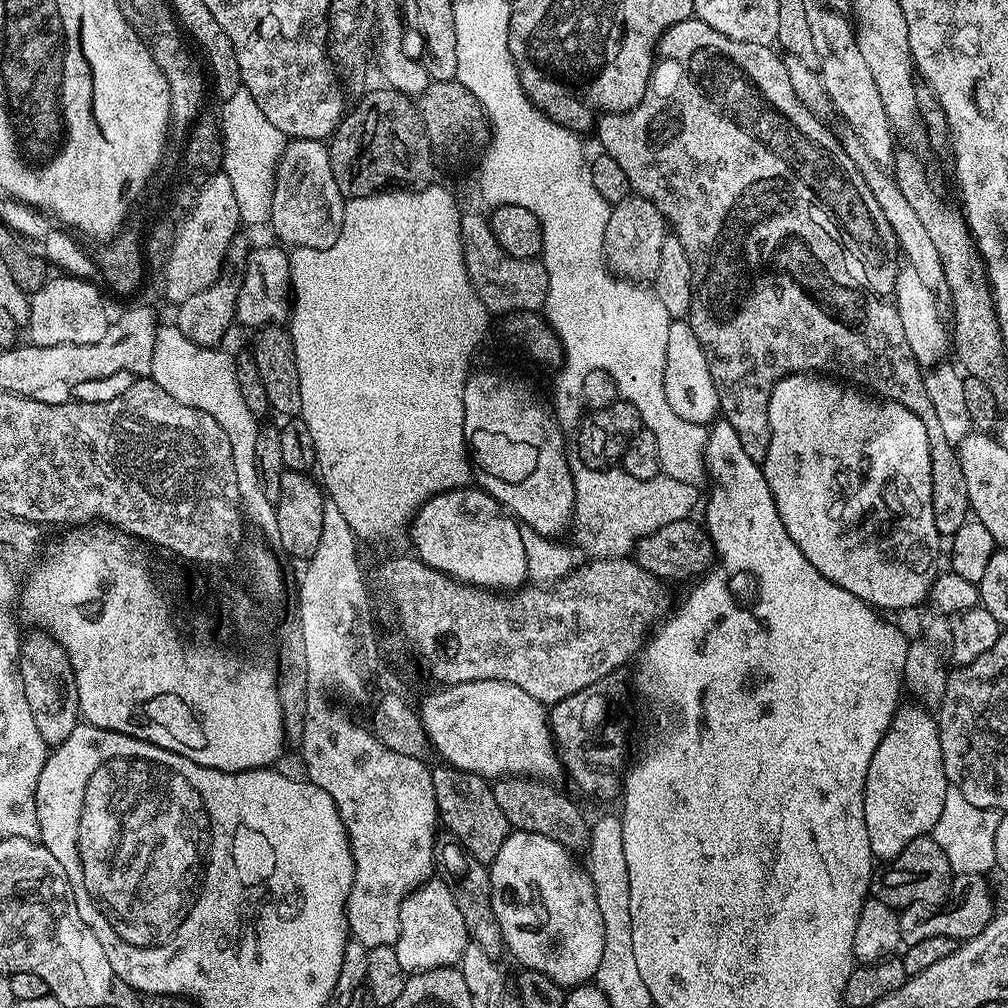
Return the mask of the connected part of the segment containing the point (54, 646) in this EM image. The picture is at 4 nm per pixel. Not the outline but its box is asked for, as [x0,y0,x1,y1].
[20,630,82,746]

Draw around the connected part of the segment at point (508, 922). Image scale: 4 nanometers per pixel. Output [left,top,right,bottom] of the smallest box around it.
[488,830,604,986]

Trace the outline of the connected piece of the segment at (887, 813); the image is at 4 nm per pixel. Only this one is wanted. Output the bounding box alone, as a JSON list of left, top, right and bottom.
[864,702,949,861]

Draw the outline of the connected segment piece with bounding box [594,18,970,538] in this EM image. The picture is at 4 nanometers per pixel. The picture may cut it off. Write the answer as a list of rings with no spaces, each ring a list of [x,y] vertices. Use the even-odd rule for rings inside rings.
[[[695,18],[678,22],[662,34],[656,45],[656,63],[652,65],[652,77],[646,86],[642,102],[628,112],[603,113],[595,121],[594,133],[600,139],[600,144],[604,147],[601,149],[606,155],[614,158],[618,166],[622,166],[629,189],[643,200],[649,200],[658,206],[671,235],[676,236],[686,249],[686,258],[690,258],[692,267],[692,305],[686,319],[706,354],[710,378],[714,382],[714,390],[720,403],[719,415],[730,422],[730,426],[734,426],[734,434],[738,434],[738,442],[742,442],[742,450],[746,450],[747,456],[755,464],[763,465],[770,450],[768,399],[772,388],[783,376],[841,372],[845,381],[875,394],[881,401],[893,400],[896,404],[906,406],[906,410],[922,418],[922,426],[926,426],[926,438],[930,438],[932,505],[936,525],[941,537],[951,538],[970,520],[970,490],[966,486],[966,474],[962,474],[962,462],[957,449],[946,442],[944,431],[930,402],[930,394],[926,394],[922,366],[914,358],[906,342],[906,334],[902,334],[902,318],[898,318],[894,299],[898,271],[897,245],[889,240],[890,229],[874,194],[868,191],[865,184],[858,183],[855,175],[843,176],[836,169],[835,154],[828,149],[826,141],[820,140],[824,136],[824,128],[820,125],[823,123],[800,101],[798,94],[794,94],[794,86],[790,86],[790,76],[786,74],[784,60],[776,57],[775,51],[777,52],[775,47],[767,44],[738,42],[734,38],[726,38],[726,34],[718,34],[718,30]]]

